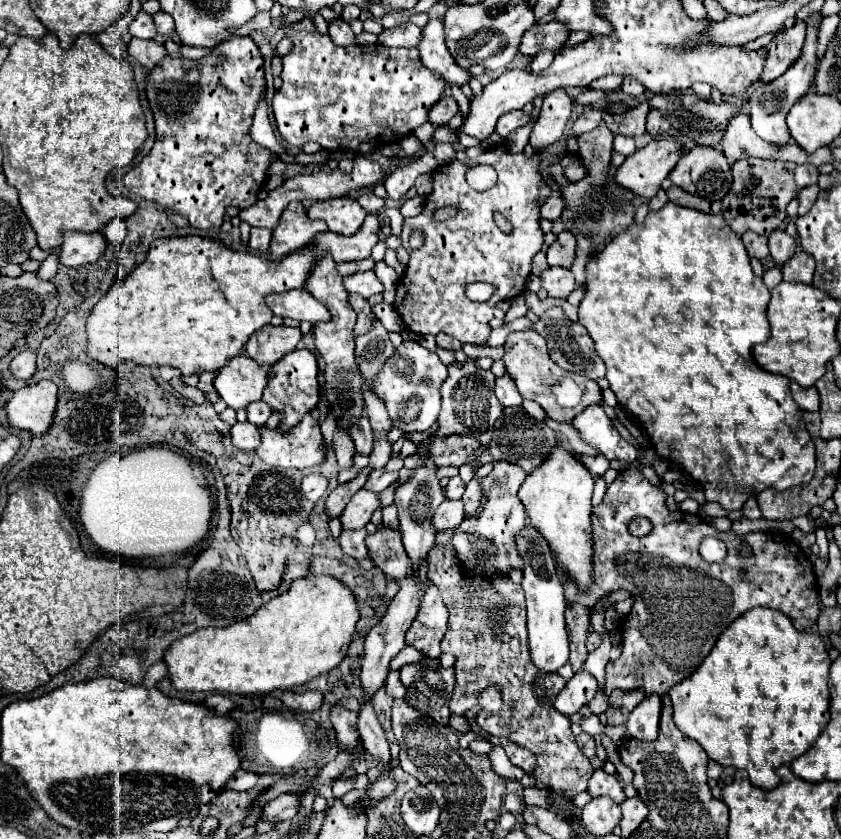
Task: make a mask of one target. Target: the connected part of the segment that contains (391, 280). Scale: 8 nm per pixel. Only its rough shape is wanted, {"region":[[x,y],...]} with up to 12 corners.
{"region":[[378,262],[374,272],[386,292],[396,290],[398,274],[394,268]]}

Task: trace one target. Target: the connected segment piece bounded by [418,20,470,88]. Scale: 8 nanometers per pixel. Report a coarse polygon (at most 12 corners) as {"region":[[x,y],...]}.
{"region":[[442,20],[424,26],[418,50],[424,66],[460,88],[470,72],[446,48]]}

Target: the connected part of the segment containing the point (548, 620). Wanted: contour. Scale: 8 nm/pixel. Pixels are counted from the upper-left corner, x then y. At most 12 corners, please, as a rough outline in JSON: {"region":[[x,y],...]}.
{"region":[[528,522],[516,538],[538,670],[570,654],[560,570]]}

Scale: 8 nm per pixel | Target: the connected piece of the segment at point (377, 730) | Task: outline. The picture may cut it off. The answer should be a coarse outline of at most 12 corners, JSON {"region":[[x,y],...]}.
{"region":[[366,702],[358,714],[364,750],[388,764],[390,748],[384,730]]}

